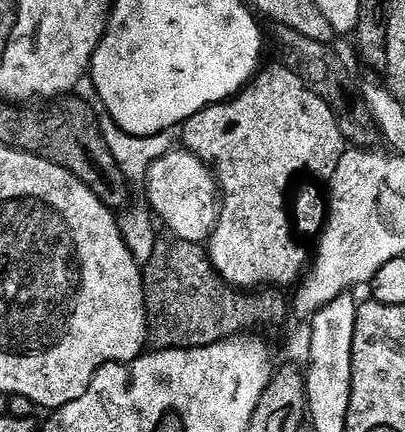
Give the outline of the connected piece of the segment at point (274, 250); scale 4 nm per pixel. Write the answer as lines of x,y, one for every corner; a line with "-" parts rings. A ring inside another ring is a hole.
287,66
267,68
235,99
202,109
182,125
183,147
214,169
218,192
222,197
218,204
216,228
206,244
207,252
222,279
241,290
260,290
265,286
284,284
292,286
301,279
306,268
304,263
308,264
310,260
310,244
288,244
286,248
286,238
298,232
284,232
280,222
292,220
290,210
296,210
302,190
322,190
320,181
304,172
304,160
308,160
308,168
316,168
316,164
312,164
312,156
316,156
316,152
312,152
312,140
308,140
308,132
304,132
304,116
300,116
304,100
312,100
312,96
300,88
300,79
293,69

